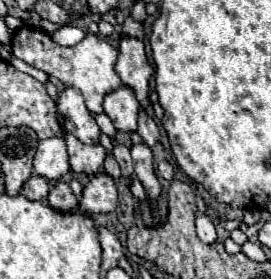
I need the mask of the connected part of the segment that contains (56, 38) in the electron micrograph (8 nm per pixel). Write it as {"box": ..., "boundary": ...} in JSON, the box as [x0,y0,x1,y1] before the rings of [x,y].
{"box":[51,24,85,48],"boundary":[[[65,24],[65,26],[57,28],[57,30],[51,34],[51,40],[53,40],[55,44],[59,44],[59,46],[69,48],[69,46],[75,46],[77,42],[81,42],[81,40],[83,40],[83,36],[85,36],[85,32],[83,32],[81,28]]]}

